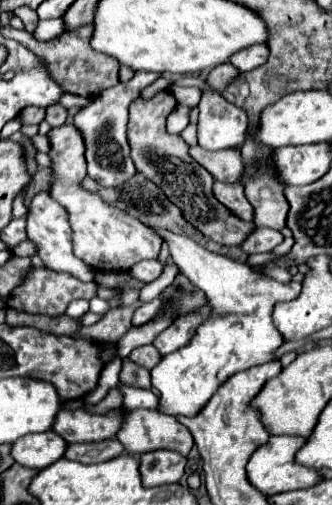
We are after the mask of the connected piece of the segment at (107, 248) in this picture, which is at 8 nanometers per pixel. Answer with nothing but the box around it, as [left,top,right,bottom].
[49,116,163,270]

